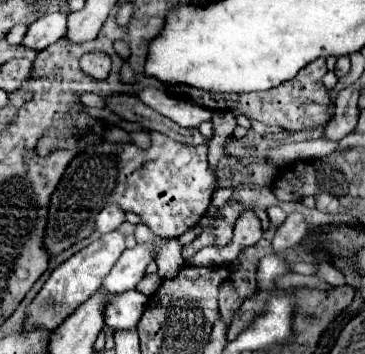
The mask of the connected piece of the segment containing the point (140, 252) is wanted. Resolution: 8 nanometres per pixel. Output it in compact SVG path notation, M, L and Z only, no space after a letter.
M136 245L134 249L124 251L116 261L116 265L112 267L112 271L104 277L102 287L112 295L134 289L144 277L144 269L150 261L152 253L148 245Z

